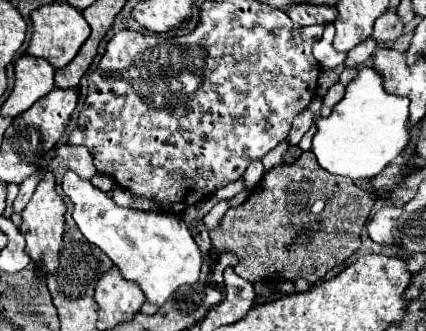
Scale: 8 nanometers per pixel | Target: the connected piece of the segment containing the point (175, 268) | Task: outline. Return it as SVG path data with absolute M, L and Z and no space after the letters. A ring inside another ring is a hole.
M74 171L64 175L62 189L74 205L72 217L82 235L114 261L124 279L142 287L146 301L164 305L178 287L198 281L202 255L186 223L178 215L162 211L142 213L130 207L118 207L108 193L102 193L90 181L80 179Z

